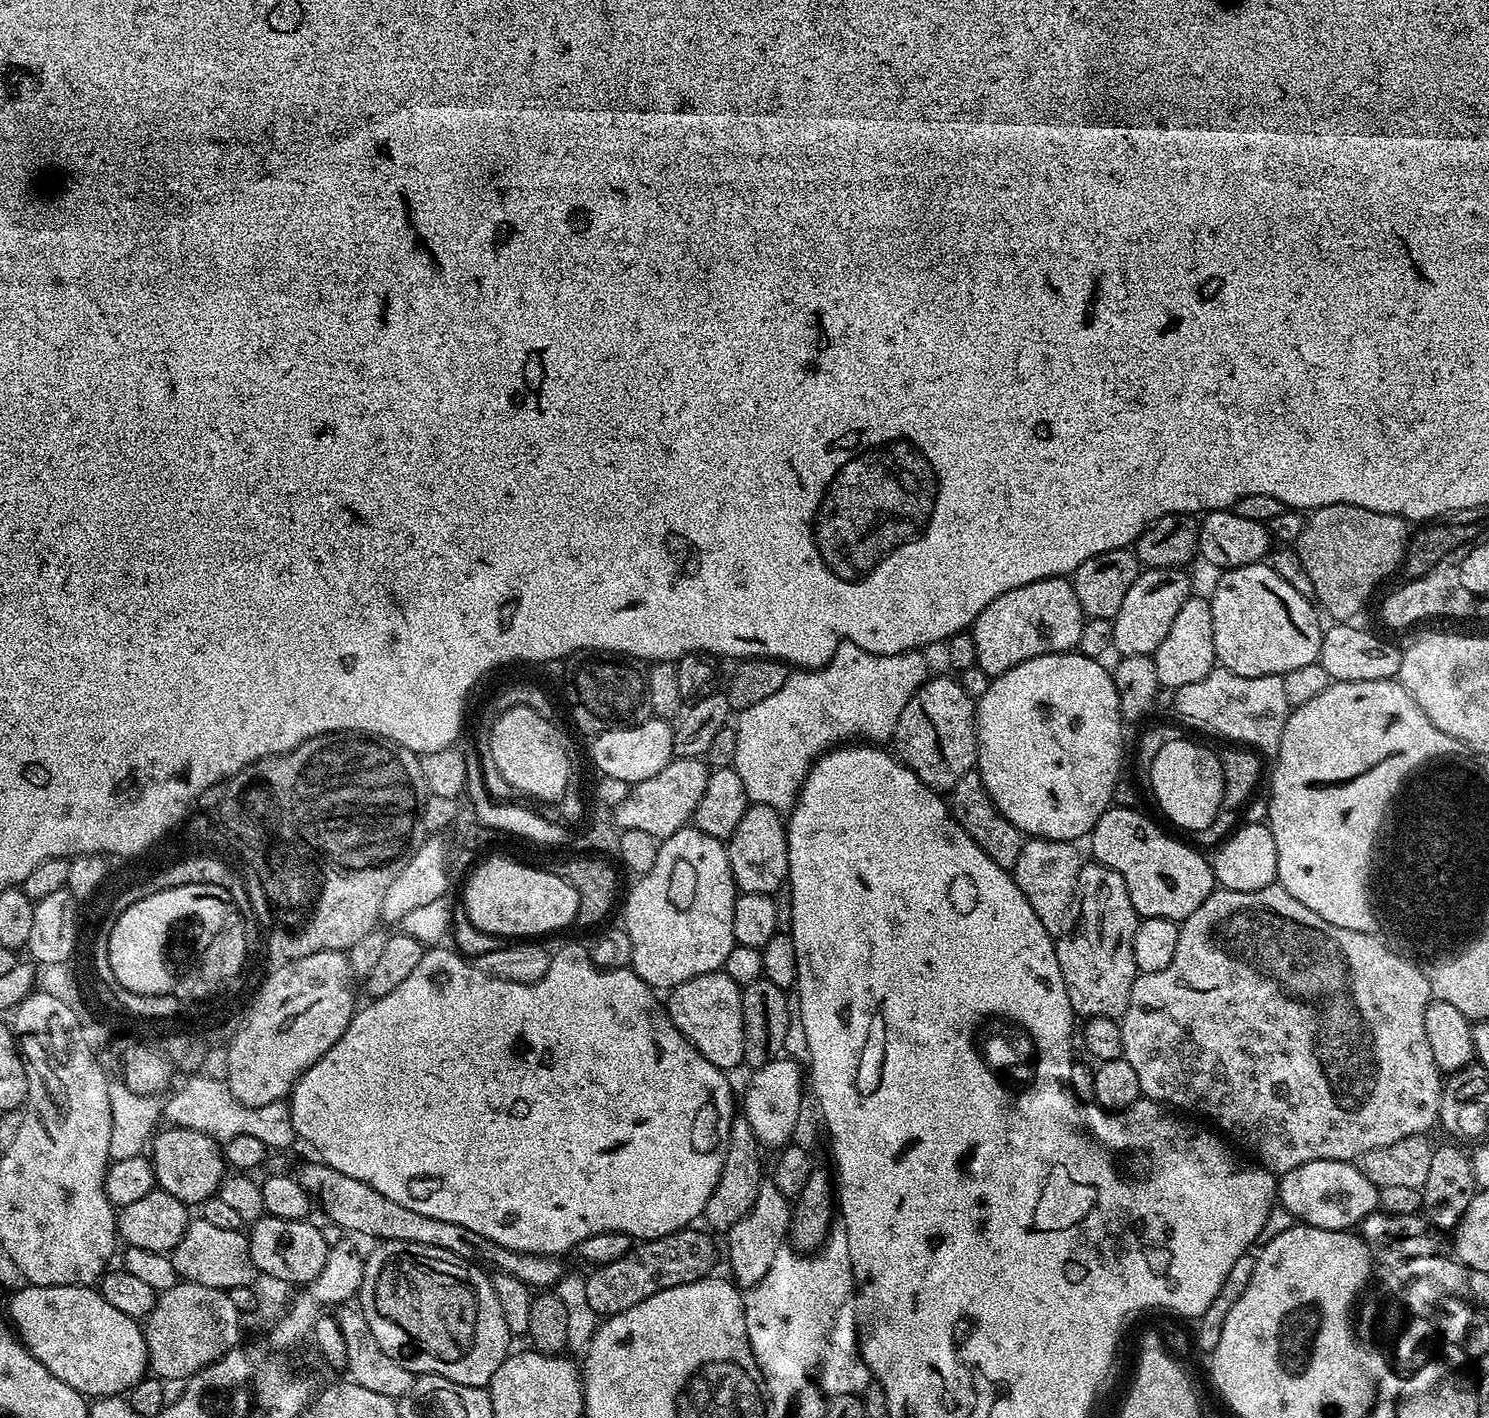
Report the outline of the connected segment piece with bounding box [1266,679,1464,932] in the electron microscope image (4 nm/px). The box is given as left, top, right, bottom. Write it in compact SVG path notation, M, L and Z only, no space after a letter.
M1395 679L1390 680L1341 680L1329 683L1318 698L1310 698L1310 702L1293 707L1288 713L1288 721L1280 739L1280 749L1274 753L1276 769L1272 772L1272 797L1268 800L1268 817L1266 823L1274 834L1274 846L1278 846L1277 881L1302 906L1314 910L1318 918L1334 926L1342 926L1342 930L1358 930L1368 932L1368 924L1372 924L1372 916L1368 916L1368 900L1364 900L1364 864L1368 864L1368 844L1372 844L1372 831L1376 829L1376 820L1380 820L1380 808L1384 808L1384 800L1396 792L1396 784L1400 784L1400 776L1408 772L1408 768L1420 764L1424 756L1436 756L1436 752L1460 752L1463 742L1454 739L1450 734L1438 730L1430 718L1418 706L1418 702L1404 689L1404 685Z

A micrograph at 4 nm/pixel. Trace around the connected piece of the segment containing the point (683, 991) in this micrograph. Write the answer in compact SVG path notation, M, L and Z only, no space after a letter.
M722 970L719 972L707 972L698 978L690 978L686 982L671 989L669 1000L666 1000L668 1015L672 1017L674 1026L683 1036L695 1046L697 1052L701 1052L714 1066L725 1070L741 1067L744 1059L744 1023L742 1022L742 998L741 985L734 982Z

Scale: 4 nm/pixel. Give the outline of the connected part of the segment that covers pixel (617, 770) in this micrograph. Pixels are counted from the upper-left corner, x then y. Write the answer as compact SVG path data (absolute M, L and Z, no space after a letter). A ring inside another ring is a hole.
M649 718L641 724L629 724L623 728L610 728L595 737L592 744L592 760L600 776L618 778L629 786L653 778L667 766L672 755L673 725L664 718Z

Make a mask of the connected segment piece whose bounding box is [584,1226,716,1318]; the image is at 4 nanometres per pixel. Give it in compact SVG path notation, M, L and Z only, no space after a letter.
M689 1226L679 1232L671 1232L668 1236L659 1236L656 1240L641 1240L633 1243L632 1249L622 1254L622 1258L593 1267L589 1271L592 1273L584 1280L584 1300L588 1303L589 1310L599 1318L607 1318L622 1314L622 1310L630 1310L630 1306L638 1306L638 1302L646 1302L646 1298L654 1298L654 1294L662 1290L709 1279L715 1273L712 1271L716 1268L716 1244L707 1231L699 1232L698 1229L699 1227Z

